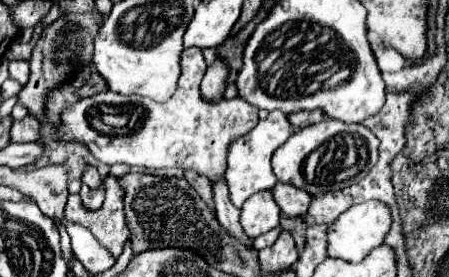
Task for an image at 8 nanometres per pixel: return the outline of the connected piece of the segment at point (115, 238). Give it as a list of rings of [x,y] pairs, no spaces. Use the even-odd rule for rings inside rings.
[[[107,175],[105,179],[105,203],[99,211],[83,213],[83,217],[75,219],[81,225],[85,225],[101,245],[109,247],[109,251],[119,257],[123,251],[123,245],[129,241],[131,233],[125,221],[123,211],[123,187],[117,181],[117,177]]]

